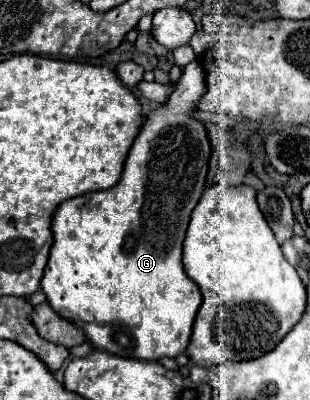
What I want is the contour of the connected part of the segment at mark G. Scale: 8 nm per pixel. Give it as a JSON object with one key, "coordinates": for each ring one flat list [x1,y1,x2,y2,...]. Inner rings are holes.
{"coordinates":[[192,60,176,82,172,96,154,108,134,138,116,186,70,198,52,214,52,248,40,282,48,304,70,322,78,324,94,348,136,360,174,358,188,346,194,316,202,304,200,288,188,278,182,264,182,244,190,212,198,204,212,144,202,120,194,118,196,104,206,92,204,68]]}

